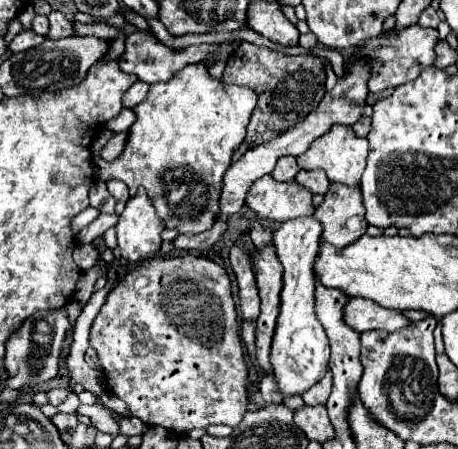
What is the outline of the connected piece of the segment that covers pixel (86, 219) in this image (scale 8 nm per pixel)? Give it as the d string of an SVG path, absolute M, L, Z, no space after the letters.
M88 207L86 211L82 211L80 215L76 215L76 217L74 217L74 231L80 231L80 229L88 227L96 217L98 217L98 209Z

